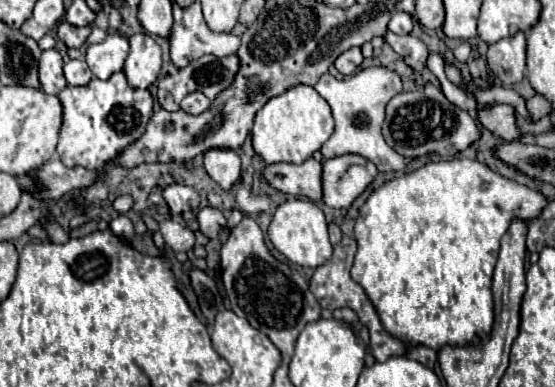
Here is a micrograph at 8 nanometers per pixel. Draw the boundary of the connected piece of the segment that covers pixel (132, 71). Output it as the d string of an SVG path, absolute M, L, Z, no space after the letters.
M136 33L128 41L130 51L124 63L124 75L132 87L148 89L160 75L162 49L148 33Z

